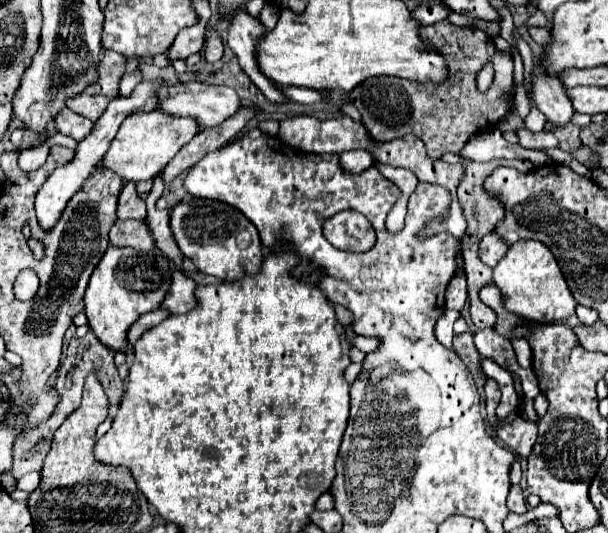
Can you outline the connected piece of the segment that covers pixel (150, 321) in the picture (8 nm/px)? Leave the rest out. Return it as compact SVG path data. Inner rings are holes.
M153 310L153 312L147 312L145 316L141 316L129 330L127 330L127 342L129 344L135 344L137 338L147 330L147 328L153 328L155 324L163 322L169 314L165 310Z

